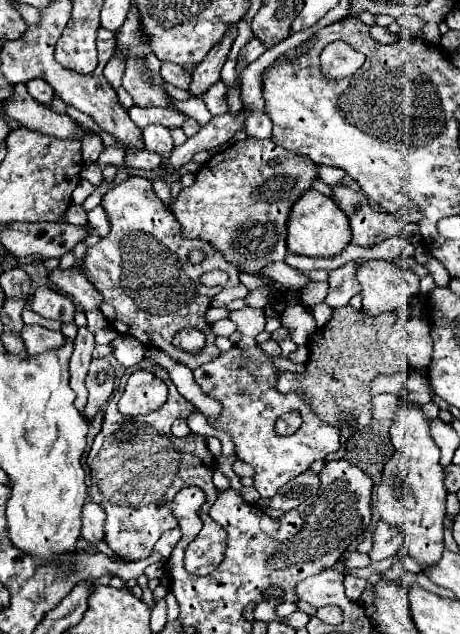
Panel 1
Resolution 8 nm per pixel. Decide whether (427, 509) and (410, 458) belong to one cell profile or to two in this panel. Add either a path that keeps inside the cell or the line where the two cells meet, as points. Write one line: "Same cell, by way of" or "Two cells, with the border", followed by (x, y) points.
Same cell, by way of (415, 484)

